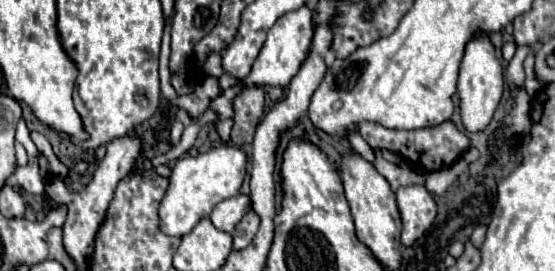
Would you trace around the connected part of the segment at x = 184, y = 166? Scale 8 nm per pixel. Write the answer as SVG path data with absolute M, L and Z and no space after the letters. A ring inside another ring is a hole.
M221 145L207 153L199 153L197 157L179 159L171 173L171 183L167 195L159 207L161 229L167 235L183 237L189 233L203 217L209 217L213 207L229 197L235 197L241 189L241 183L247 175L247 153L237 145Z

